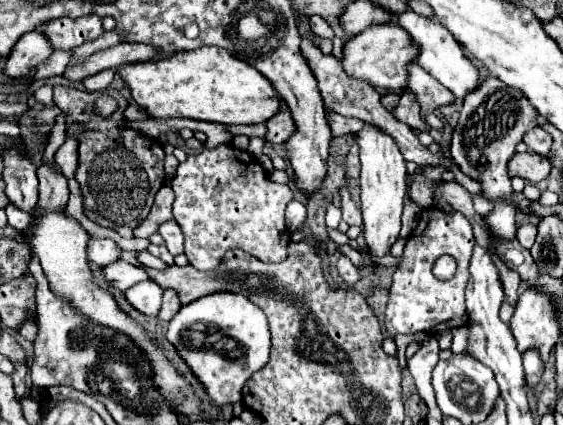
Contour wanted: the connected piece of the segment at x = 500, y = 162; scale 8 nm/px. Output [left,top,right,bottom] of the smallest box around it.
[451,78,537,240]

